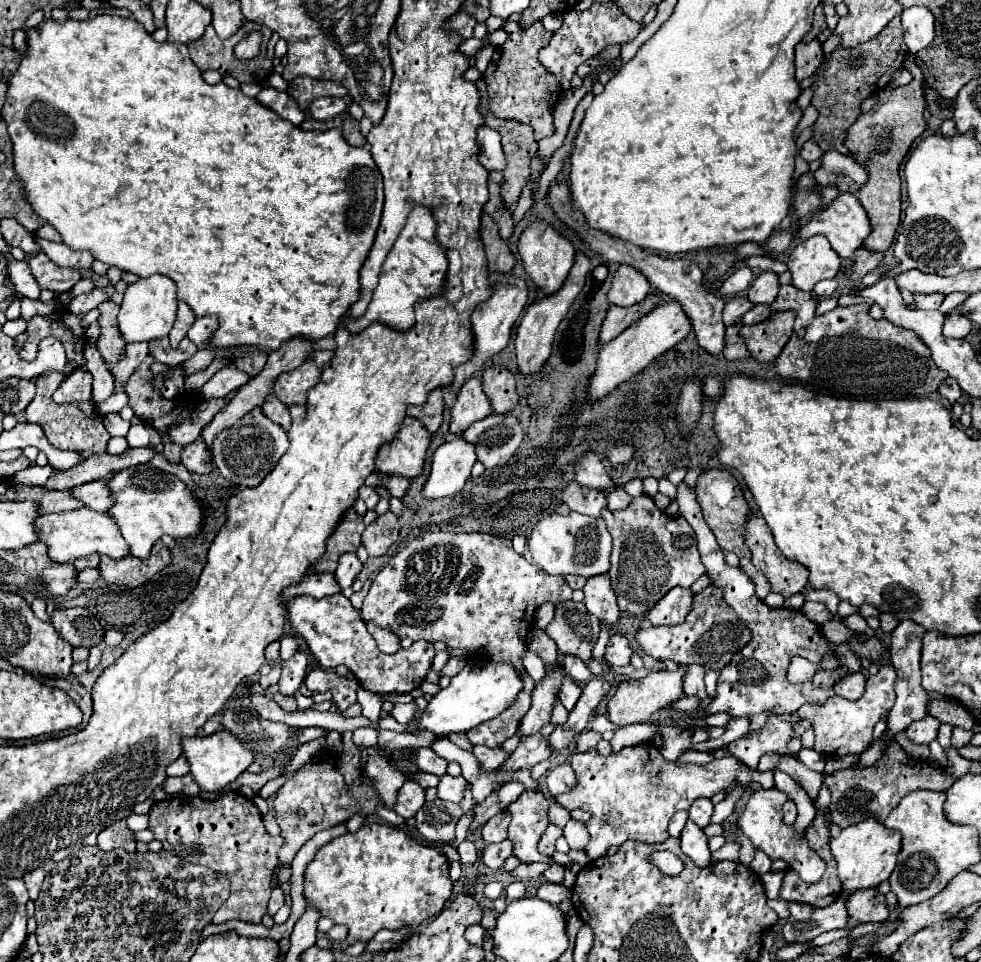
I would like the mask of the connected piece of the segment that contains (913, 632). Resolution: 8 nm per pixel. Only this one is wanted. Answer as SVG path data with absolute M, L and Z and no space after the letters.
M903 619L897 629L893 629L891 633L891 645L889 645L889 653L891 653L891 661L897 669L897 701L893 705L893 709L887 713L887 733L883 733L879 739L875 739L869 749L865 749L857 763L851 765L851 769L863 769L865 765L873 765L873 761L877 761L877 757L881 757L881 753L885 751L885 745L889 745L889 741L895 741L895 735L905 731L907 725L911 721L917 721L921 717L927 717L927 705L929 705L929 695L925 689L921 689L921 637L925 633L925 627L913 623L911 619Z

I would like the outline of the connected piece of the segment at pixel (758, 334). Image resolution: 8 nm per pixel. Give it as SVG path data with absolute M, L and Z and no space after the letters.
M775 311L769 319L757 325L751 327L743 325L741 337L745 339L749 353L759 363L771 363L789 341L793 331L793 321L795 321L793 311Z

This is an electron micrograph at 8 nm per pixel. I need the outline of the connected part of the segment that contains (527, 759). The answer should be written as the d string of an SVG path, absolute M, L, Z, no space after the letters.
M541 733L523 737L517 745L517 749L507 757L507 761L497 771L517 771L517 769L531 769L535 763L547 759L551 755L549 747L545 745L547 739L541 737Z

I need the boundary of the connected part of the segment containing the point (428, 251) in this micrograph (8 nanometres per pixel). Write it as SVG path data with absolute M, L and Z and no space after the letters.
M423 207L413 209L413 213L409 215L409 221L386 258L383 273L381 273L381 285L375 287L367 313L361 319L349 321L349 329L353 333L359 333L373 321L381 321L391 327L395 325L399 331L407 331L415 323L413 305L419 299L427 299L433 293L439 293L441 285L445 281L447 259L433 235L435 235L435 221L433 221L431 211L423 209Z

